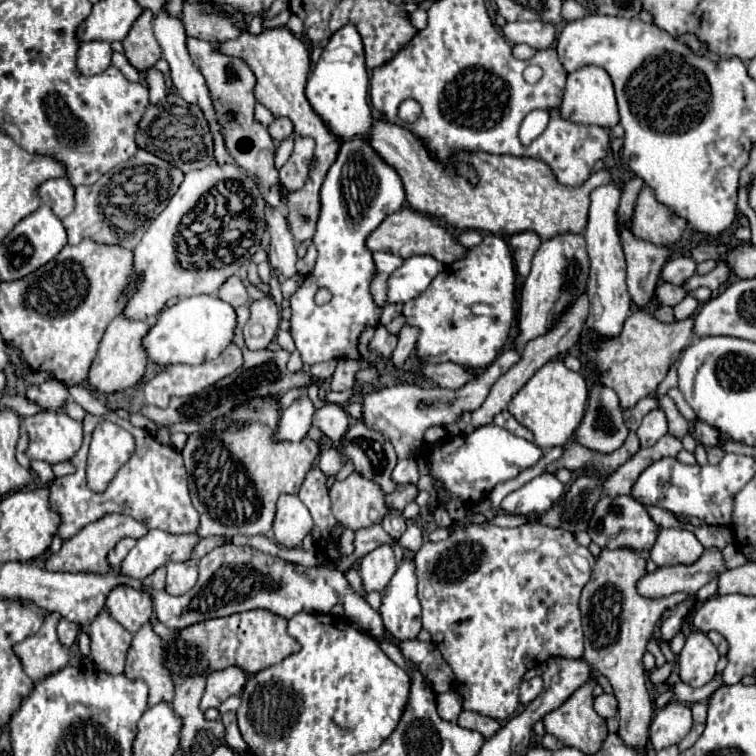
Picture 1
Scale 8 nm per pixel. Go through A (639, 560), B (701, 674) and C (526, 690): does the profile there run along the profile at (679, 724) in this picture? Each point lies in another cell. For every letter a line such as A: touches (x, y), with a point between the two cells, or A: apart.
A: touches (648, 728)
B: apart
C: apart

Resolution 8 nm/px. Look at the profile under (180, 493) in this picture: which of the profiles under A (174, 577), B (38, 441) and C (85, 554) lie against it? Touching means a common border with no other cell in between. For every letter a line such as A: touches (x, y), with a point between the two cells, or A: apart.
A: apart
B: touches (81, 443)
C: touches (106, 515)

